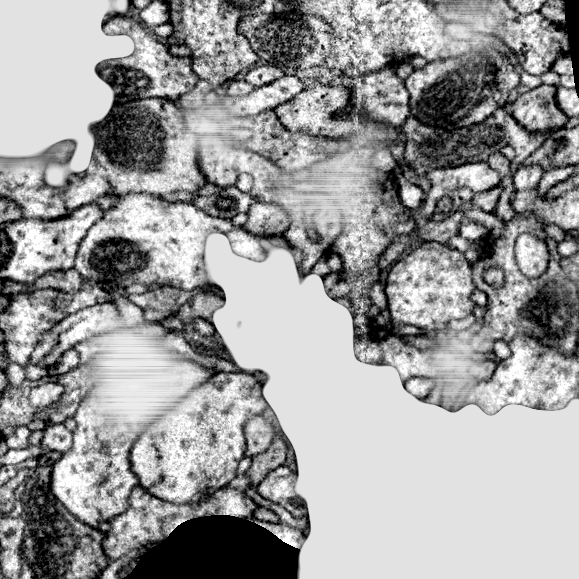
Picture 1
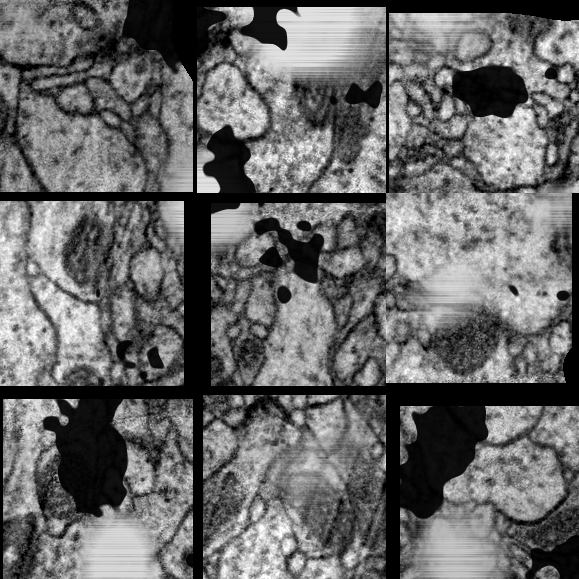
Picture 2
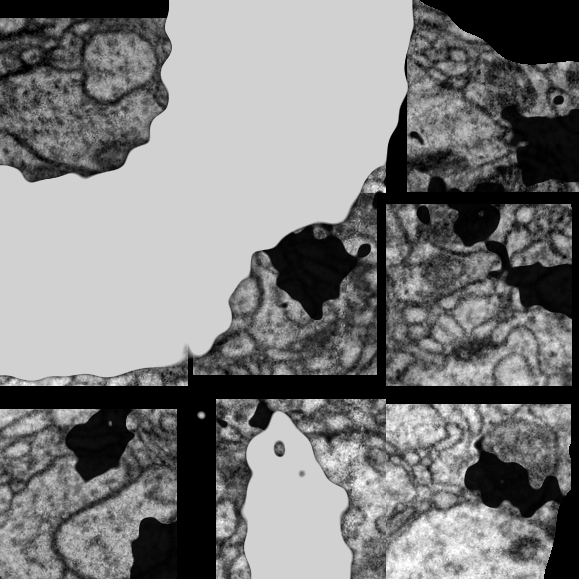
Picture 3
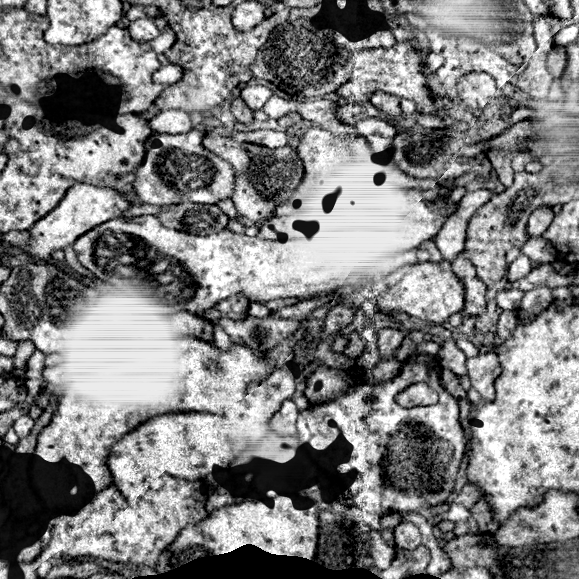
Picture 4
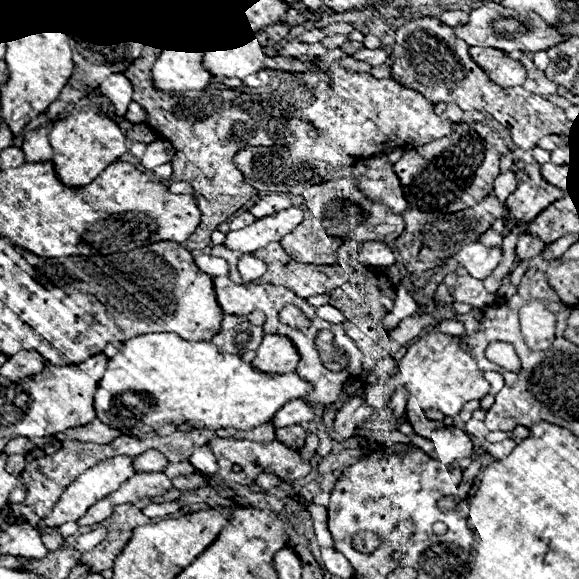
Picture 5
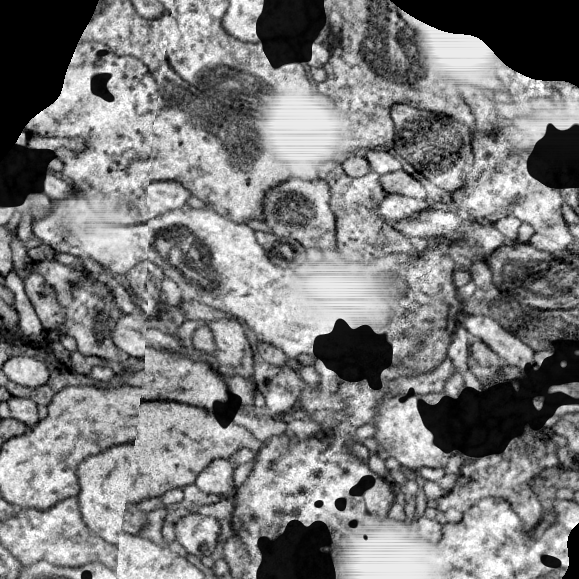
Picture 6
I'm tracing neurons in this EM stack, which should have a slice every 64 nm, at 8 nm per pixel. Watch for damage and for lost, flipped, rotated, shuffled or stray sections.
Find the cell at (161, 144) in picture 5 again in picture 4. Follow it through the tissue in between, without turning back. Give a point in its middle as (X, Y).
(144, 30)

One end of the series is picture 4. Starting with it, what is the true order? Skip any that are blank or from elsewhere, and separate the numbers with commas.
4, 6, 2, 1, 5, 3

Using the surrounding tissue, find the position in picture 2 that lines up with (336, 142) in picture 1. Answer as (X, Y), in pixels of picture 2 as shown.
(170, 436)

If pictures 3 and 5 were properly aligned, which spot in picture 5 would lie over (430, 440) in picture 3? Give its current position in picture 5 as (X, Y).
(475, 394)

